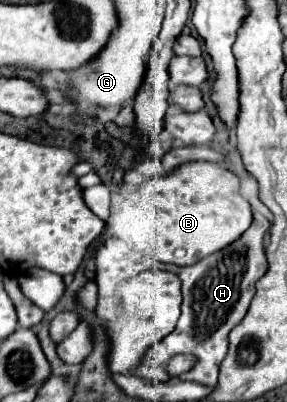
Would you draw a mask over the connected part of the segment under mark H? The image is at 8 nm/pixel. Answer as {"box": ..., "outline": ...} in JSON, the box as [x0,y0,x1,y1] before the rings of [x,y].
{"box":[131,212,269,386],"outline":[[[255,212],[251,228],[237,242],[229,244],[217,254],[185,268],[177,268],[173,264],[161,264],[163,270],[177,274],[179,280],[183,282],[181,318],[177,322],[177,328],[167,338],[163,338],[161,342],[153,344],[147,350],[147,354],[131,374],[147,378],[151,382],[167,382],[165,366],[169,358],[179,352],[181,354],[185,352],[197,356],[197,366],[181,374],[181,380],[201,382],[203,386],[215,386],[219,366],[227,354],[227,344],[229,344],[227,334],[247,314],[251,298],[255,296],[255,282],[267,272],[267,258],[263,252],[263,238],[267,228],[269,220],[263,218],[259,212]]]}

